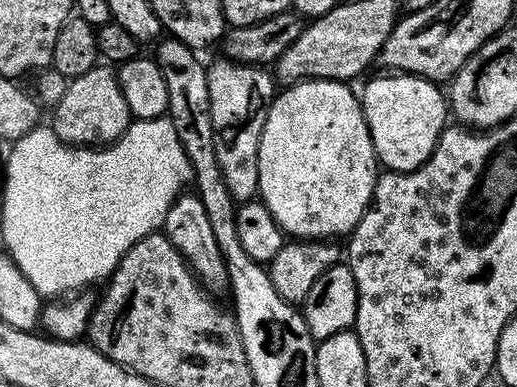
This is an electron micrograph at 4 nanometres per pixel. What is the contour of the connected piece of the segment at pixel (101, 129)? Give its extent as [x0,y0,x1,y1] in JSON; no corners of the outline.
[49,62,133,146]

